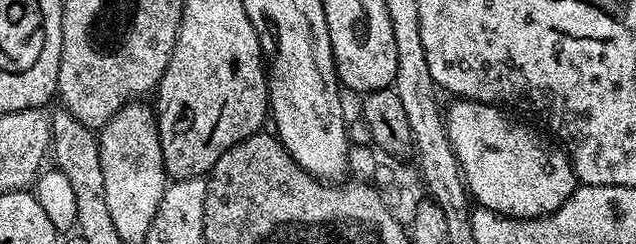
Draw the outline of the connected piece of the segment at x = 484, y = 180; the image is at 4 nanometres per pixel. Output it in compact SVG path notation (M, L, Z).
M457 99L447 107L445 132L449 135L453 152L461 166L461 174L472 202L477 207L486 207L488 211L497 211L511 219L538 219L541 215L550 215L565 204L567 197L571 197L579 185L569 156L548 138L540 139L531 128L516 123L504 113L509 114L500 106L474 103L471 99Z

